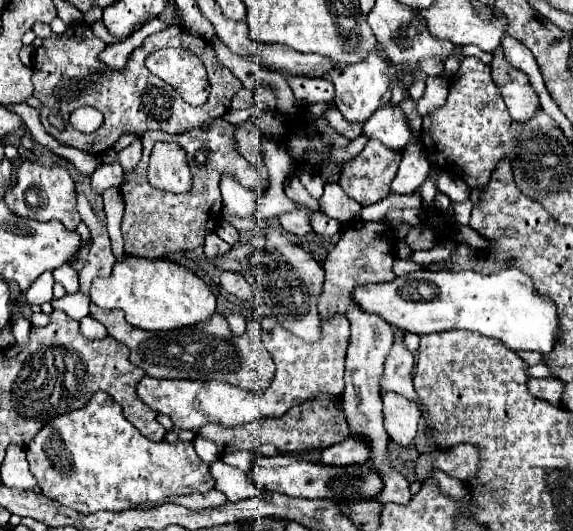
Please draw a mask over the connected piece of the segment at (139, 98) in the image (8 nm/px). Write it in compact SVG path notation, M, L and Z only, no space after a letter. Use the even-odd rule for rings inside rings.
M74 24L68 26L64 34L52 34L42 40L42 46L36 50L36 62L34 62L34 96L44 104L42 106L42 124L48 134L52 134L56 140L62 144L80 148L90 154L100 154L112 148L112 144L126 132L134 132L138 136L150 132L150 130L162 130L168 134L180 134L192 128L202 126L210 118L222 116L230 108L232 96L242 88L240 80L216 60L216 54L210 46L208 40L200 36L192 36L184 26L168 26L162 32L156 32L148 36L142 46L138 46L130 56L128 64L122 70L110 70L104 62L100 62L98 54L106 48L108 44L102 42L90 24ZM164 46L178 46L178 48L188 48L192 50L202 64L206 66L208 80L210 80L210 96L206 104L194 108L186 104L176 90L172 90L168 84L158 80L154 74L148 72L144 66L144 60L148 54L152 54L158 48ZM80 106L92 106L98 108L104 114L104 124L92 132L92 134L82 134L76 132L72 126L68 126L68 116L74 112L74 108ZM48 116L60 116L64 120L64 130L60 132L58 128L50 126Z

